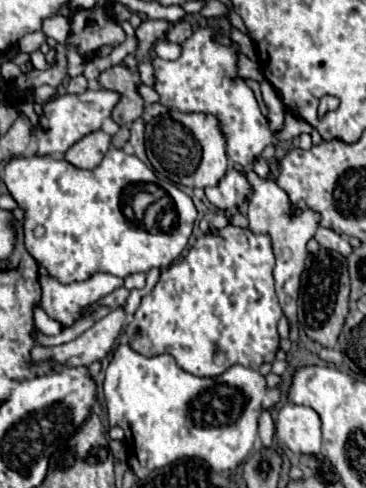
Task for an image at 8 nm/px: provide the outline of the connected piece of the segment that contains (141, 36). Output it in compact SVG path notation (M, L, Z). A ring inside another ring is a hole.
M144 20L140 24L140 28L136 28L136 36L140 40L140 46L132 56L128 56L130 60L128 58L124 60L124 64L134 70L138 66L138 62L148 58L152 54L152 46L156 44L156 40L164 38L168 26L170 26L170 22L166 22L166 20Z

